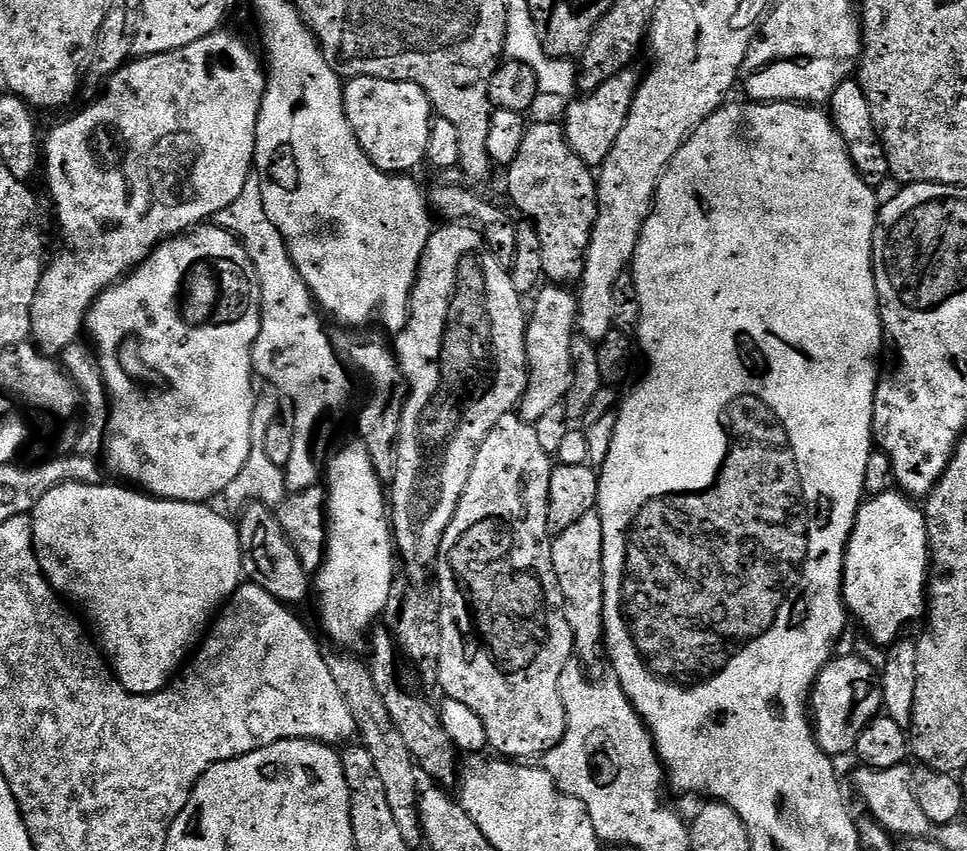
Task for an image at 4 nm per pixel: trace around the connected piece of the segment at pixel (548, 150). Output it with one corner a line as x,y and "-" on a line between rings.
559,123
536,124
527,129
521,148
506,168
506,193
517,213
532,219
542,254
542,270
553,285
568,286
584,274
584,259
592,241
592,231
600,213
596,197
597,177
568,144
568,136

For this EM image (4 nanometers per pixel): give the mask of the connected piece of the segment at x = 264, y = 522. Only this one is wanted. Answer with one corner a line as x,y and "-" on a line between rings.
248,503
239,513
240,549
244,555
244,574
251,583
262,586
285,606
297,606
310,596
310,573
302,568
302,562
295,553
279,525
277,513
265,504

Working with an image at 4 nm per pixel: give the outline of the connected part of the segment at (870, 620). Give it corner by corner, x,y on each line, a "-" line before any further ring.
893,490
865,499
856,515
856,526
848,539
848,553
844,556
844,604
849,613
868,631
876,644
891,646
905,635
904,628
926,616
926,593
930,579
928,531
924,513
915,508
903,491

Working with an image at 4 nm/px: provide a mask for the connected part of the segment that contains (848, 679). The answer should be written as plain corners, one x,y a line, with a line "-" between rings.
840,656
828,661
820,671
810,697
810,715
816,729
820,748
833,758
851,753
856,747
862,730
871,720
881,715
883,686
877,669
874,670
860,656

